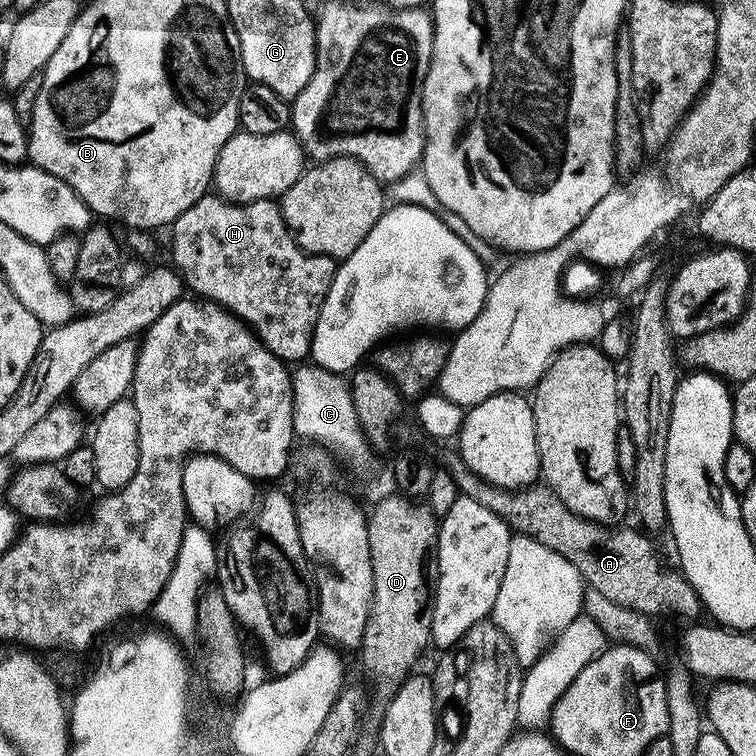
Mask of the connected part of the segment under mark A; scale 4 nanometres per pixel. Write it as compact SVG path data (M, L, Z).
M455 449L443 454L441 467L450 474L461 495L477 502L480 506L485 506L492 513L498 514L506 521L509 529L517 535L528 536L540 542L546 548L562 555L575 566L583 581L589 587L600 592L608 600L649 616L656 616L656 614L662 614L667 610L670 614L692 618L699 611L701 612L700 596L697 595L692 584L679 571L673 570L673 572L670 572L666 570L660 572L660 560L653 544L646 538L648 536L645 533L642 533L642 535L632 528L608 528L612 526L587 520L574 514L543 482L537 482L521 489L505 489L488 484L480 476L469 470L465 465L465 460Z

